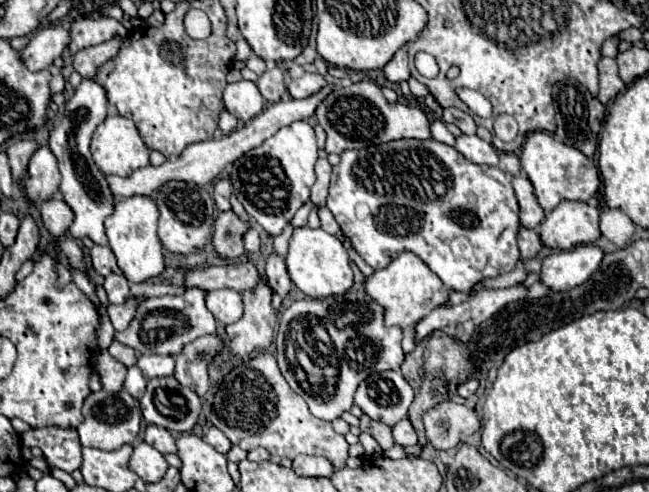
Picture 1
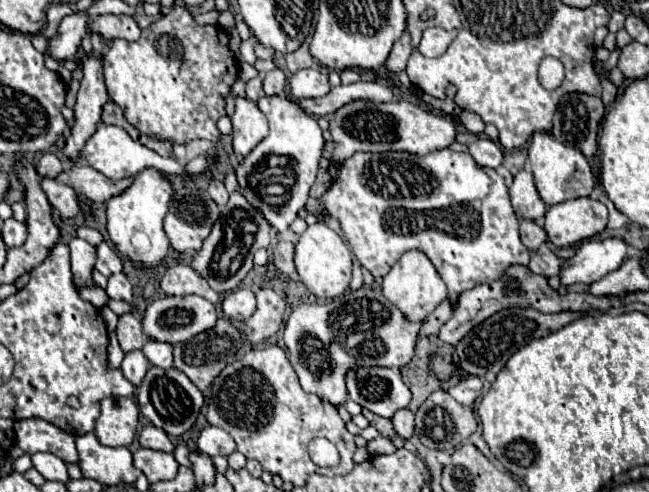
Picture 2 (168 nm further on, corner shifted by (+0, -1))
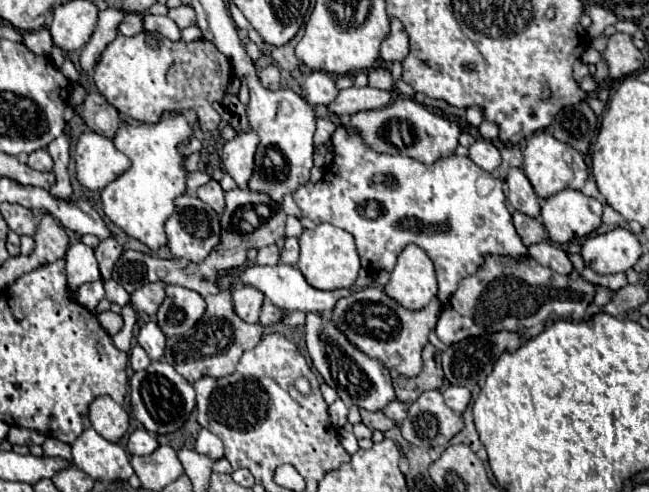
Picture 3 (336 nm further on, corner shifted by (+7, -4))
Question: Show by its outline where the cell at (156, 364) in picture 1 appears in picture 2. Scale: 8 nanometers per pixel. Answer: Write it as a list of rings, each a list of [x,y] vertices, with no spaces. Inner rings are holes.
[[[146,338],[142,352],[148,356],[152,366],[158,366],[158,368],[174,366],[172,364],[172,344],[168,344],[168,342],[158,342],[158,340]]]

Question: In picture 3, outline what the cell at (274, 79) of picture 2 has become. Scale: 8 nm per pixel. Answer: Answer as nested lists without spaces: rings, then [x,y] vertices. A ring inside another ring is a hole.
[[[269,65],[269,67],[265,67],[265,69],[261,69],[259,71],[259,79],[261,79],[261,85],[265,87],[265,89],[271,89],[271,91],[275,91],[275,89],[279,89],[279,69],[275,67],[275,65]]]

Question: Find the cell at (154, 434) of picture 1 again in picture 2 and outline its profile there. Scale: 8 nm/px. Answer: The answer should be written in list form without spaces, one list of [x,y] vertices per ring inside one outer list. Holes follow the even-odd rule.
[[[152,424],[142,428],[138,442],[140,442],[142,448],[152,448],[152,450],[162,450],[162,452],[172,452],[174,450],[174,444],[170,442],[168,434],[162,428],[156,428]]]

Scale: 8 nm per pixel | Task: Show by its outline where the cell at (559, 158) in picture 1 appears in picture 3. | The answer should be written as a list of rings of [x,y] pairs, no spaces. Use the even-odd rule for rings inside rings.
[[[537,131],[531,137],[527,137],[527,145],[523,151],[523,171],[531,181],[537,197],[541,199],[547,199],[563,189],[583,189],[589,177],[583,155],[573,147],[557,141],[549,131]],[[567,157],[571,157],[571,163],[567,163]]]

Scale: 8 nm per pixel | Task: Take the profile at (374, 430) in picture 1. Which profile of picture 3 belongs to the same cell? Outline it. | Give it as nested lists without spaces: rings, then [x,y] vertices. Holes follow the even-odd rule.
[[[361,409],[361,419],[363,419],[363,423],[371,429],[371,431],[387,431],[387,429],[391,429],[395,423],[391,421],[391,419],[387,419],[381,411],[377,411],[377,413],[371,413],[371,411],[365,411],[365,409]]]

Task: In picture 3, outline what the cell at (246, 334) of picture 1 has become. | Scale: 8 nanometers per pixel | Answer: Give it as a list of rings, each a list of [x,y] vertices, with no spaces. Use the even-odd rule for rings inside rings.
[[[265,299],[263,307],[261,307],[261,317],[259,317],[259,323],[267,327],[267,325],[275,323],[275,321],[277,321],[281,315],[283,315],[283,311],[279,311],[277,307],[273,307],[273,303],[269,303],[269,301]]]

